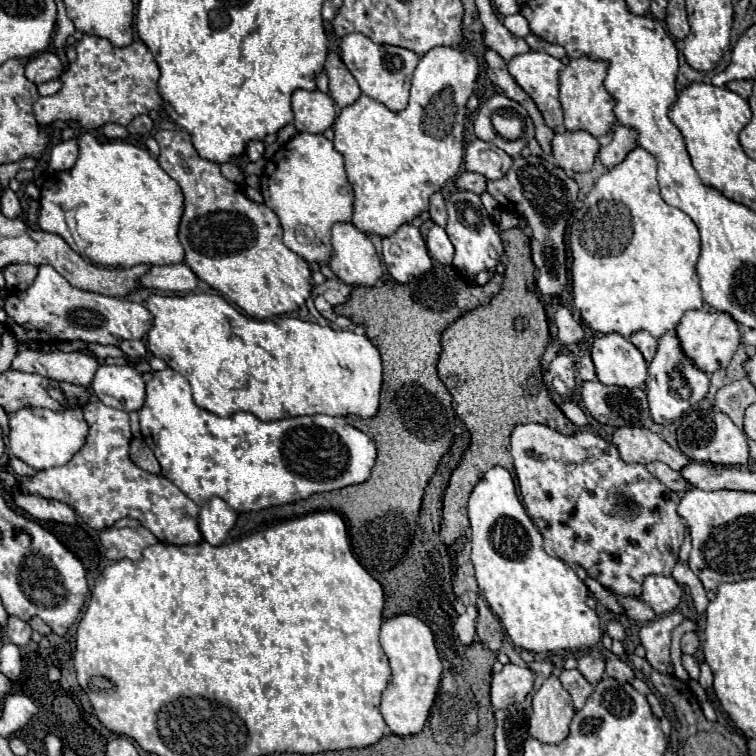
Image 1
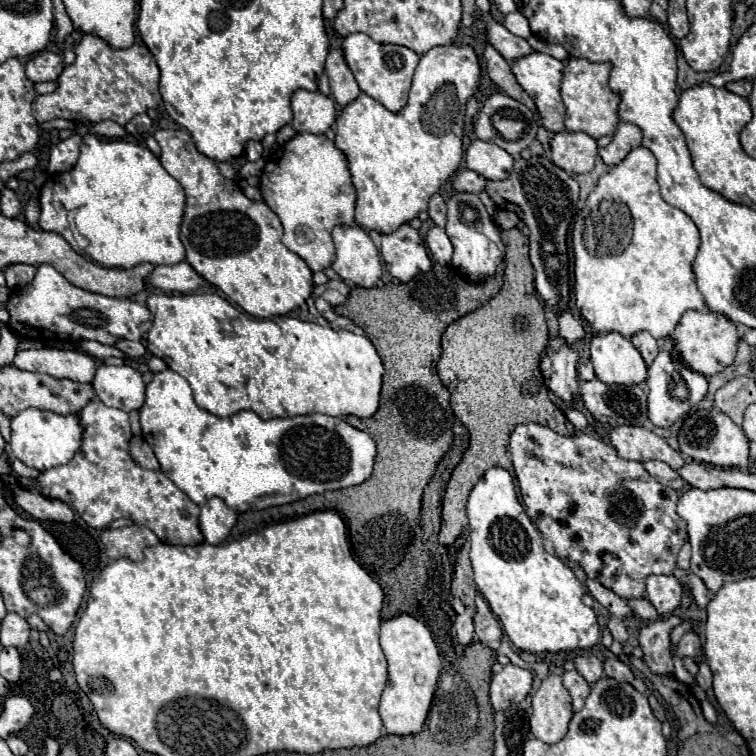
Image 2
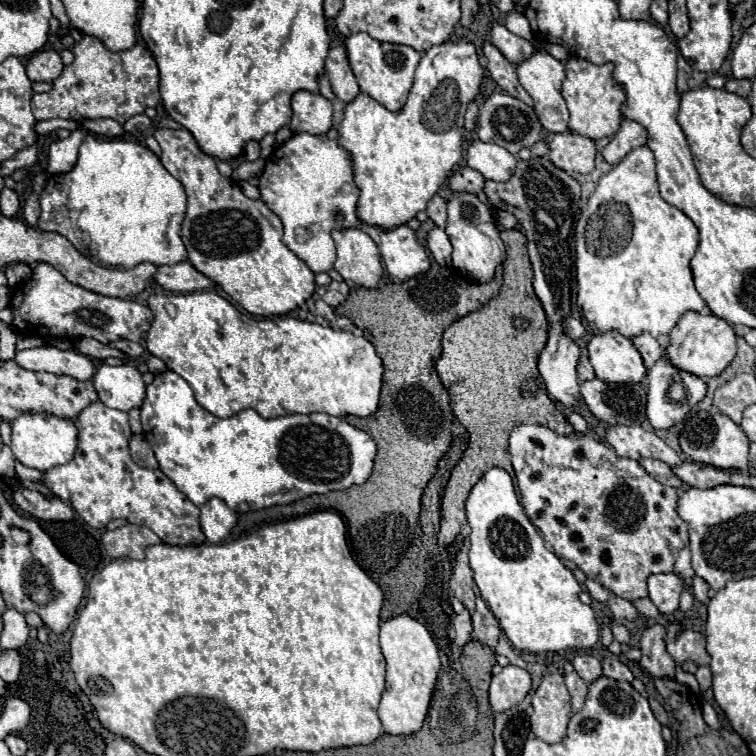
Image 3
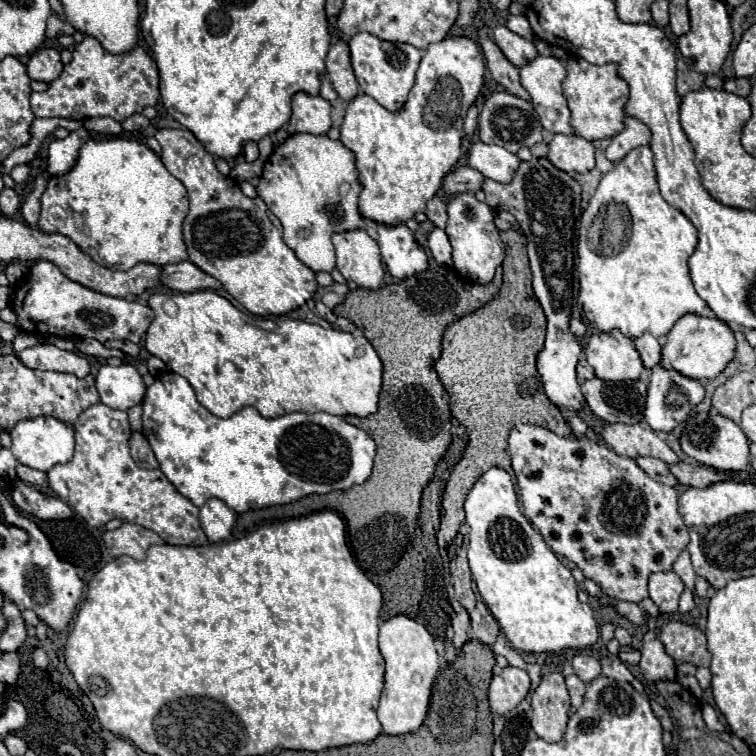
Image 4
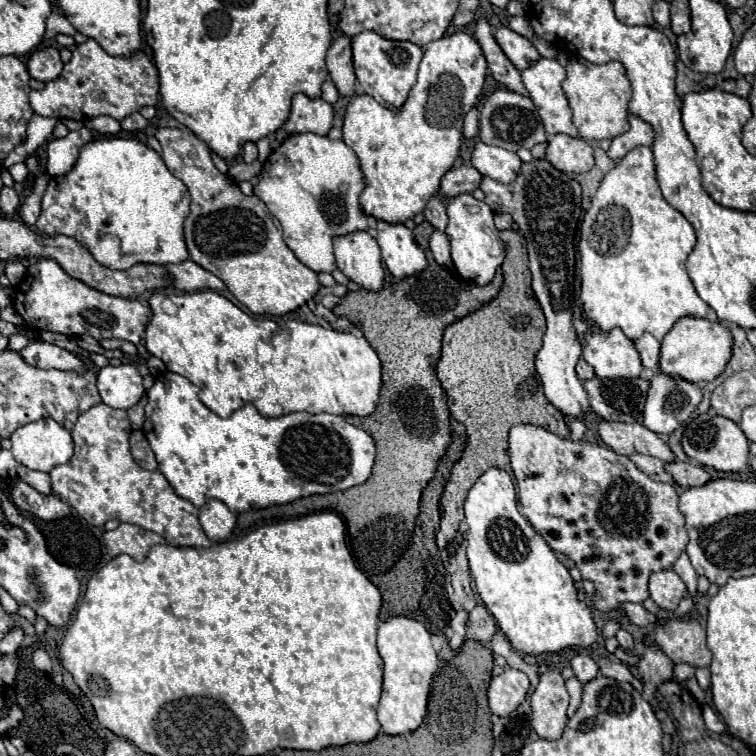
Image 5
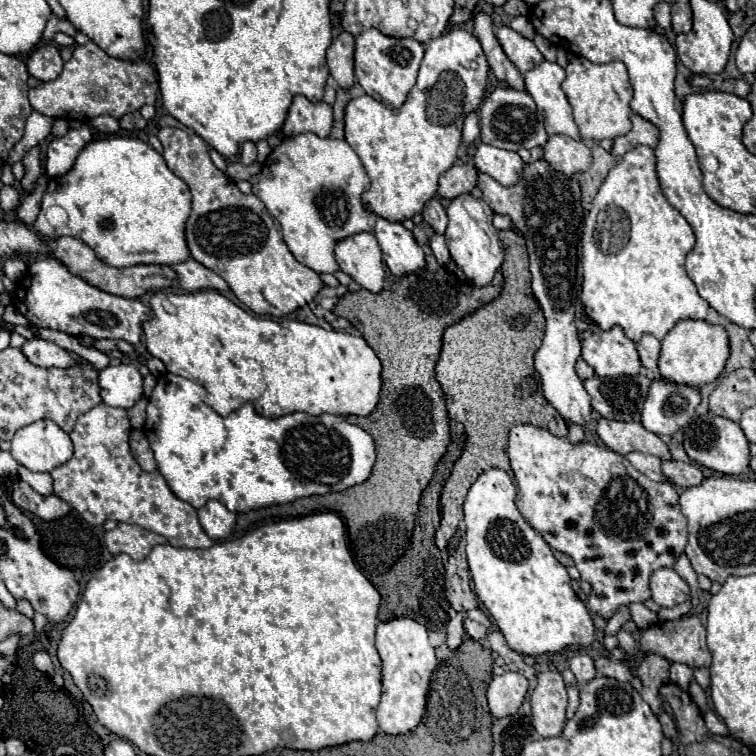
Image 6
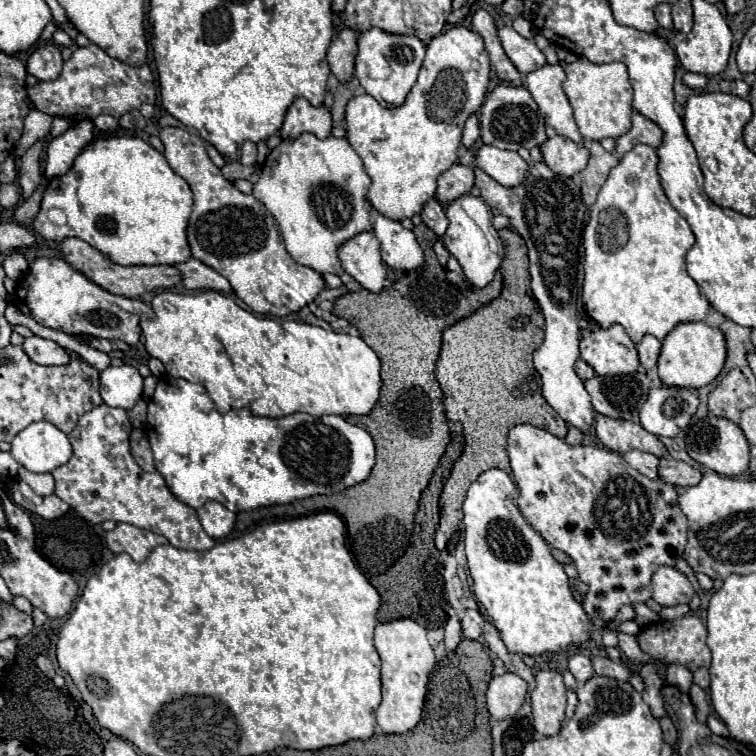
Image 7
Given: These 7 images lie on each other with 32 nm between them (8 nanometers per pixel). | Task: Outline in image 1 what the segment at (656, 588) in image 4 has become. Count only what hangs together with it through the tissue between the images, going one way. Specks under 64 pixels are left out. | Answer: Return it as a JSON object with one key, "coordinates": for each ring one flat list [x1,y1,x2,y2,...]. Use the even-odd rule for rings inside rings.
{"coordinates":[[648,576,640,600,652,606,658,616,670,614,682,598,682,586,672,576]]}

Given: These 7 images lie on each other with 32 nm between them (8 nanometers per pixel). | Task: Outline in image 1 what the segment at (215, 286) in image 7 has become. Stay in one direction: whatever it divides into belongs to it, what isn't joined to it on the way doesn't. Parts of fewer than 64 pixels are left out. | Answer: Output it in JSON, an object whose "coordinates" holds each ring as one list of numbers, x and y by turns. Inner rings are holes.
{"coordinates":[[184,262,170,266,152,266,152,270,140,278,140,284,144,288,158,288,164,292,192,292,198,282,198,276]]}

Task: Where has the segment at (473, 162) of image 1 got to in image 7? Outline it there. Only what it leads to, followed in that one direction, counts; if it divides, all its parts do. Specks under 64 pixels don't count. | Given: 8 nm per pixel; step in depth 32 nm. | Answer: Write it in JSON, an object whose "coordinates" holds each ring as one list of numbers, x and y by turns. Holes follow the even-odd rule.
{"coordinates":[[480,146,476,164,506,188,520,184,520,180,528,176,528,162,522,160,518,152,500,150,496,146]]}

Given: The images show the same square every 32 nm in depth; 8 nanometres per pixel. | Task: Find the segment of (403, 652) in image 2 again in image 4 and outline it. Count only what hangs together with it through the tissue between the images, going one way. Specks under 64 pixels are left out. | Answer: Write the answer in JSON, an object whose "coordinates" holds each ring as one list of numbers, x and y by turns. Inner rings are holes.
{"coordinates":[[394,616,390,620,380,622,378,646,386,662,384,690,378,706,378,720,382,724,382,730,394,736,416,732,428,712,432,682,440,668,432,636,416,620,408,616]]}

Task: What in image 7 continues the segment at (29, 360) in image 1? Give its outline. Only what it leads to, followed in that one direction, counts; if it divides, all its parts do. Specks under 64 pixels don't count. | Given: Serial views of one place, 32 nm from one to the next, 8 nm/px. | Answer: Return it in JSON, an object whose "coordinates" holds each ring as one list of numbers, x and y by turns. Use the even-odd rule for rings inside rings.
{"coordinates":[[40,336,24,338,22,348,30,356,32,362,42,364,42,366,64,366,70,362,70,356,62,346,58,346,52,340,40,338]]}

